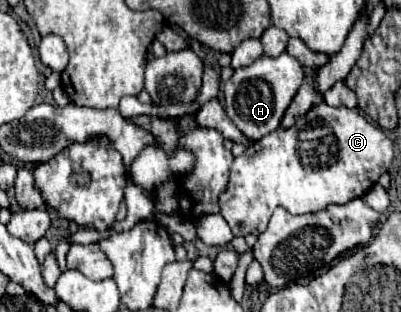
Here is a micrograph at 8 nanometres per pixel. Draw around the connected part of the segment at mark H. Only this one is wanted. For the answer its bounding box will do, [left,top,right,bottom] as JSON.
[224,54,304,140]

